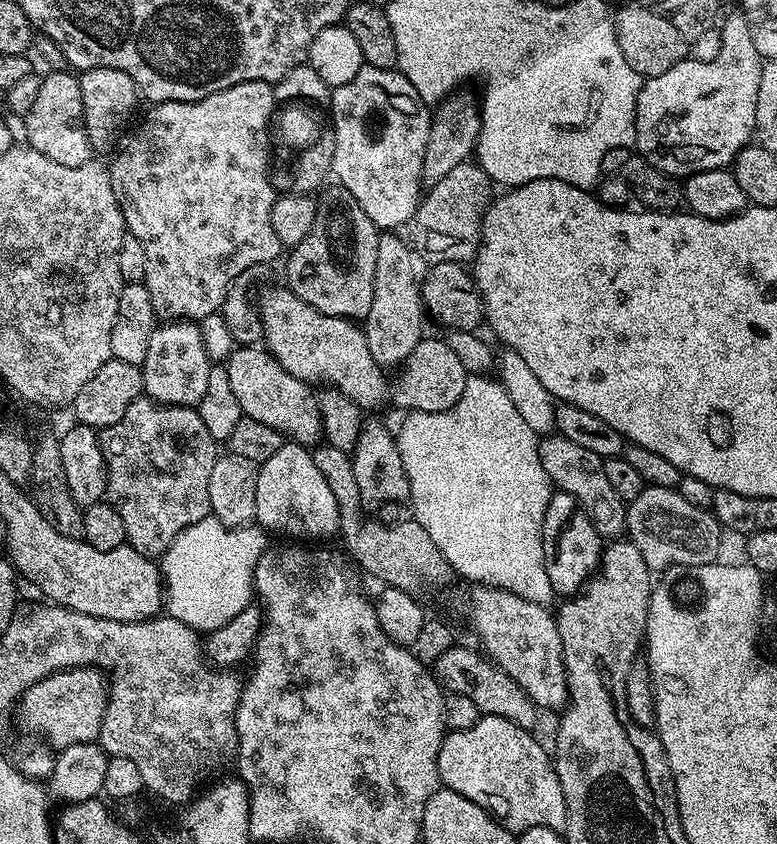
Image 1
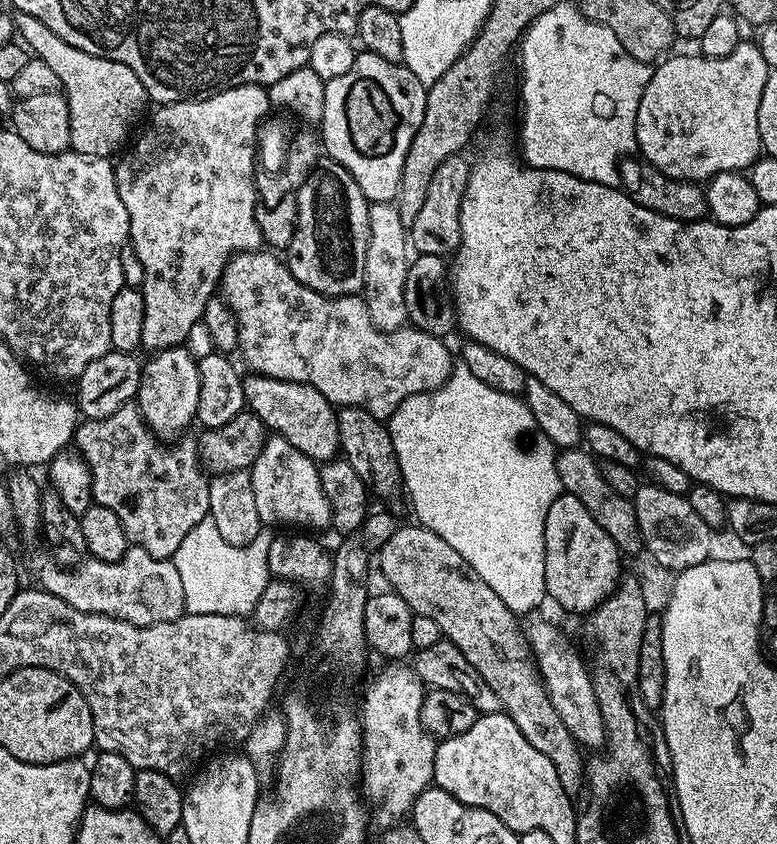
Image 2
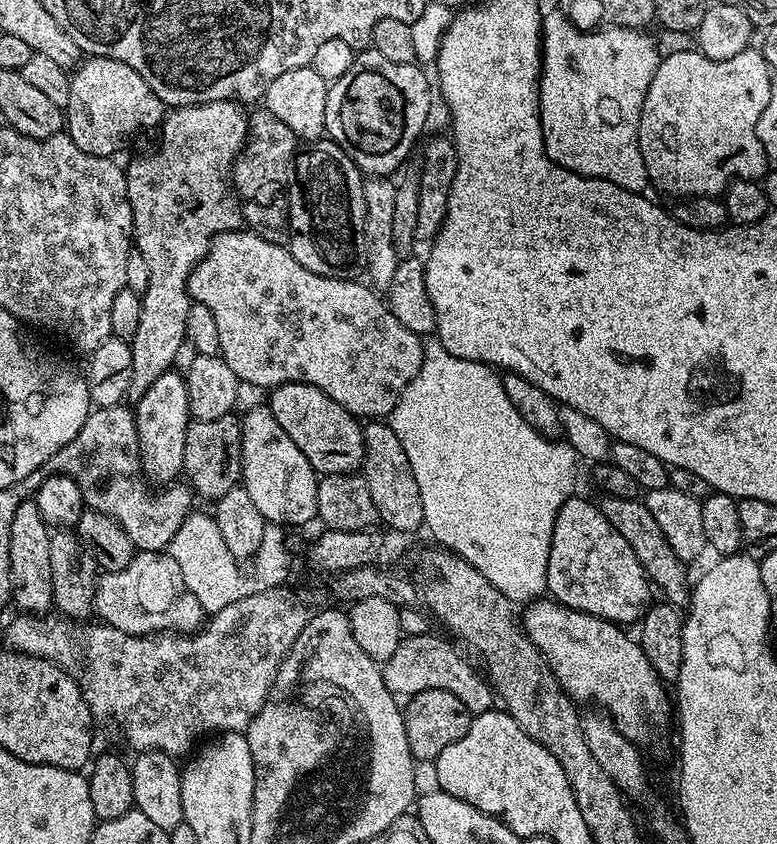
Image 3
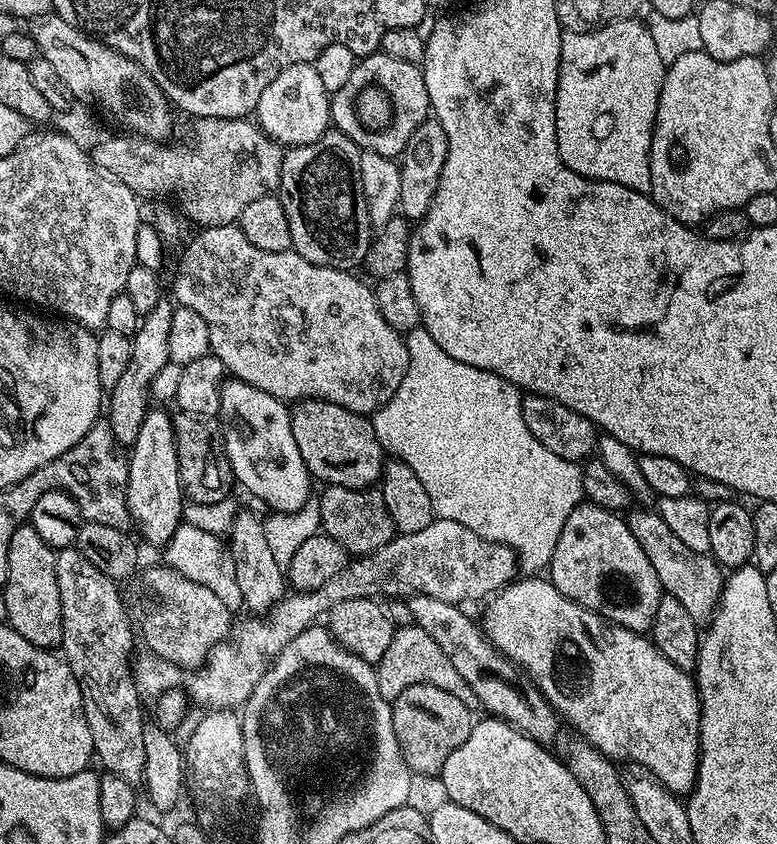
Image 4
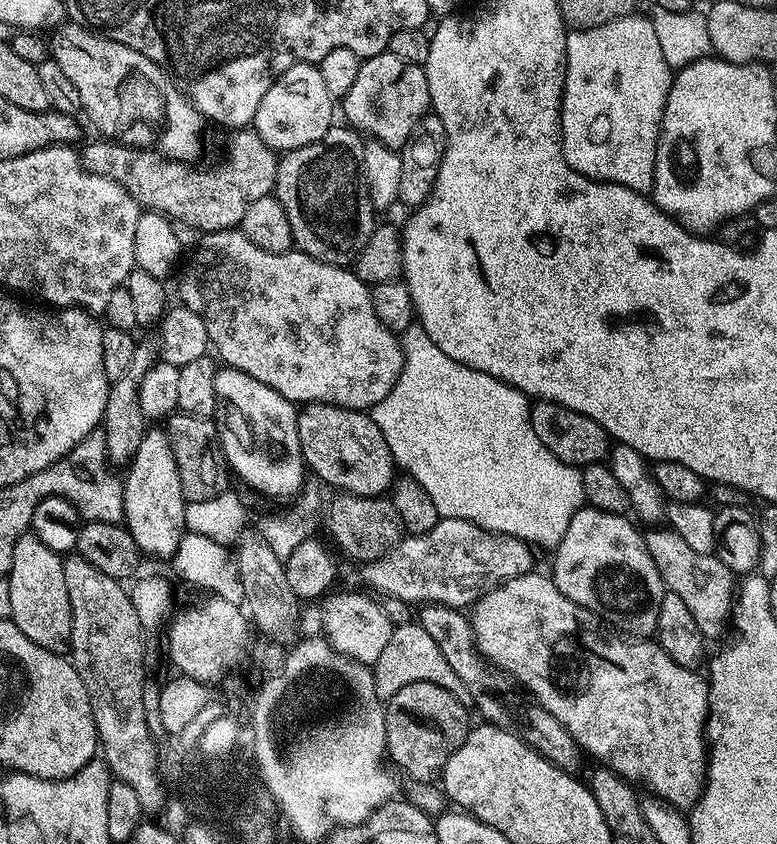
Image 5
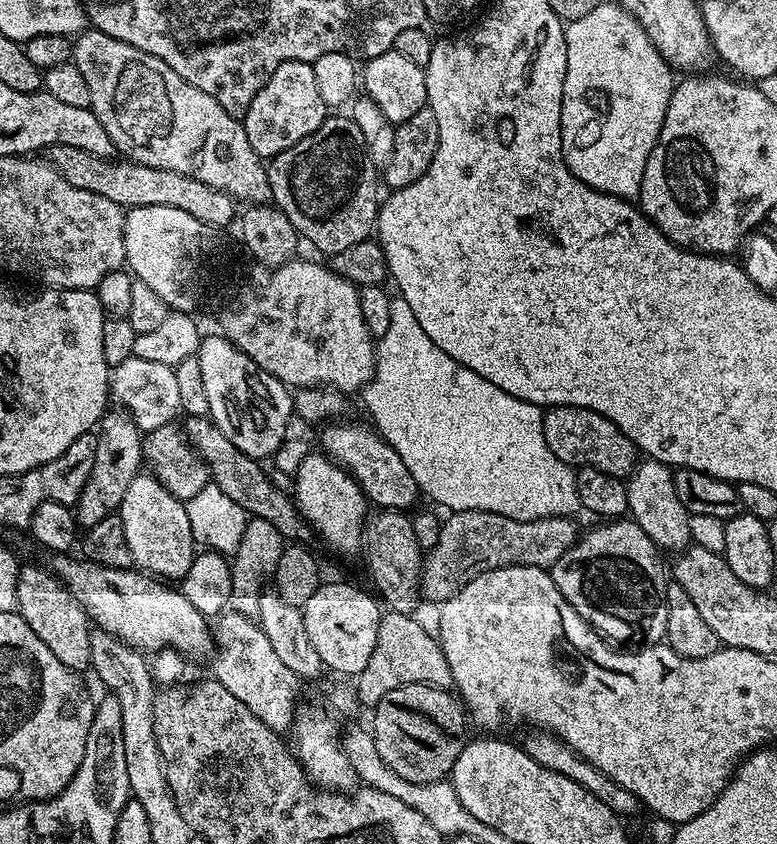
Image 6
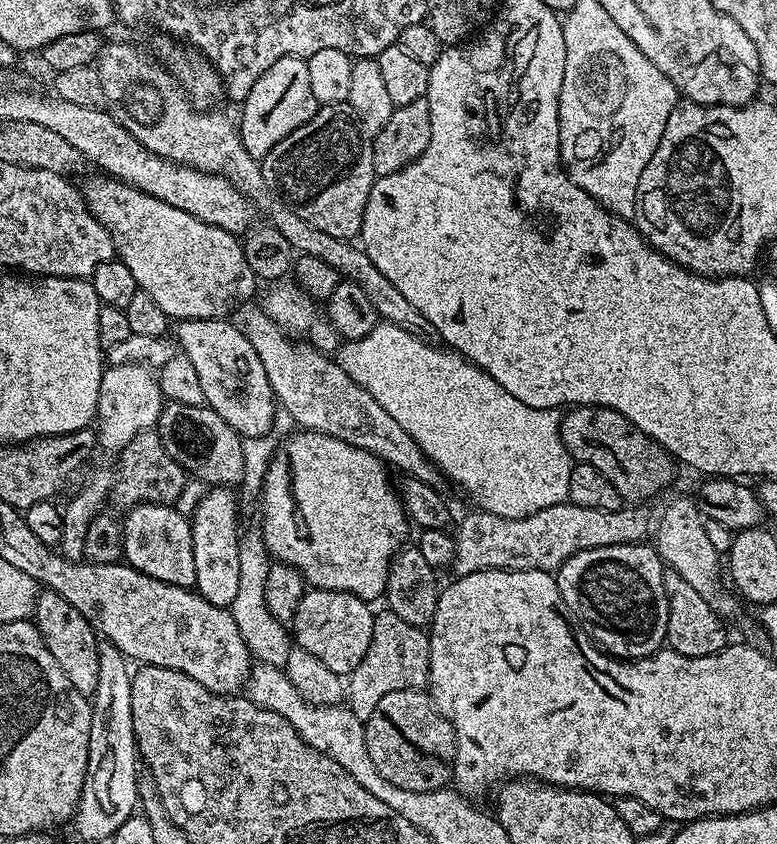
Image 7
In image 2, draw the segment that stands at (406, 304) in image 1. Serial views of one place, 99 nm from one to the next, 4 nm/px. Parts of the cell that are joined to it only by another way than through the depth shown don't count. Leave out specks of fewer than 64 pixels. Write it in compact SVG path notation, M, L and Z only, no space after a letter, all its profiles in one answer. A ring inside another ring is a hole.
M395 203L368 205L370 222L370 242L366 246L366 270L364 271L364 291L362 299L366 310L370 310L370 320L378 330L396 332L408 324L406 314L406 274L414 259L414 249L409 229L402 222Z

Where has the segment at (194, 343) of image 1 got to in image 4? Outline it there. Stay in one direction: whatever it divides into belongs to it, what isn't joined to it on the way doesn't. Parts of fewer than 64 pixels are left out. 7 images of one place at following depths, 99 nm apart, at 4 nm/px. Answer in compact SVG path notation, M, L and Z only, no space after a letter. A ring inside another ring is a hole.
M153 407L138 430L138 438L130 445L128 456L128 505L135 527L140 528L148 544L163 546L170 542L174 530L185 519L184 486L180 483L180 467L176 453L176 435L172 416L164 413L163 407Z

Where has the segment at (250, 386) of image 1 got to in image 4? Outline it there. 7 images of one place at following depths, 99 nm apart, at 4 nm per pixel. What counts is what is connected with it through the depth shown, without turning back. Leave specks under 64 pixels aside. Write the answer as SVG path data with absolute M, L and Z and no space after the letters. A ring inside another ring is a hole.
M297 400L291 405L292 413L292 429L294 430L294 442L298 442L298 454L302 454L302 462L306 462L309 472L317 481L324 480L325 485L346 486L350 488L371 488L379 481L386 463L386 450L378 442L378 438L374 434L374 426L371 419L367 415L359 412L351 412L342 406L334 406L334 402L326 402L325 400Z

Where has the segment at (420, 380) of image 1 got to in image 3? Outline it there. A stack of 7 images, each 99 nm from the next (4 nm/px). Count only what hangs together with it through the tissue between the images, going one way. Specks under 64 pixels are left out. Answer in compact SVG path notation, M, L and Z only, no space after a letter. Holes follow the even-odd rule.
M247 230L219 232L188 279L188 294L210 310L218 329L220 357L245 385L271 390L280 384L318 386L357 418L388 418L404 387L422 366L424 346L388 309L367 283L314 274L294 259L287 247L266 242Z

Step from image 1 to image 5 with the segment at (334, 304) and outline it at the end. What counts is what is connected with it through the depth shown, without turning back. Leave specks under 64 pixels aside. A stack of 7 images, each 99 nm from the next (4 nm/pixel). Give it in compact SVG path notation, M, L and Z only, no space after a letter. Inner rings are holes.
M333 126L318 142L283 153L278 160L274 195L290 218L292 243L299 251L318 262L348 266L366 246L378 219L360 171L364 140L359 131L343 127Z

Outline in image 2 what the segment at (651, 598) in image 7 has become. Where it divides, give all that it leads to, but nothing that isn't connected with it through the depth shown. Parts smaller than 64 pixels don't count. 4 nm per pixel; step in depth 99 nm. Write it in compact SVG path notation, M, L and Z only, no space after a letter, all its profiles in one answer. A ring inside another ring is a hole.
M560 495L546 510L544 561L546 562L547 599L568 612L591 614L622 579L622 553L614 538L590 518L590 510L578 498Z

